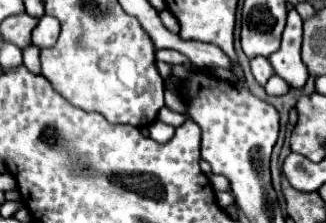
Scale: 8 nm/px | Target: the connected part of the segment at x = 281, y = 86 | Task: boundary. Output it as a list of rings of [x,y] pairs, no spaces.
[[[276,75],[266,83],[264,89],[266,89],[268,95],[284,95],[284,93],[288,93],[288,85],[280,77],[276,77]]]

